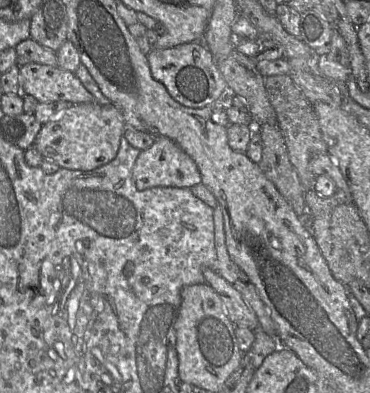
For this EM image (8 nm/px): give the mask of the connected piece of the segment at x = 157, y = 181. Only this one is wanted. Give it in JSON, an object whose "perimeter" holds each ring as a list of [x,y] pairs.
{"perimeter":[[[167,137],[156,138],[155,143],[150,148],[140,152],[133,166],[132,177],[139,191],[153,187],[190,189],[202,181],[200,171],[194,160]]]}

